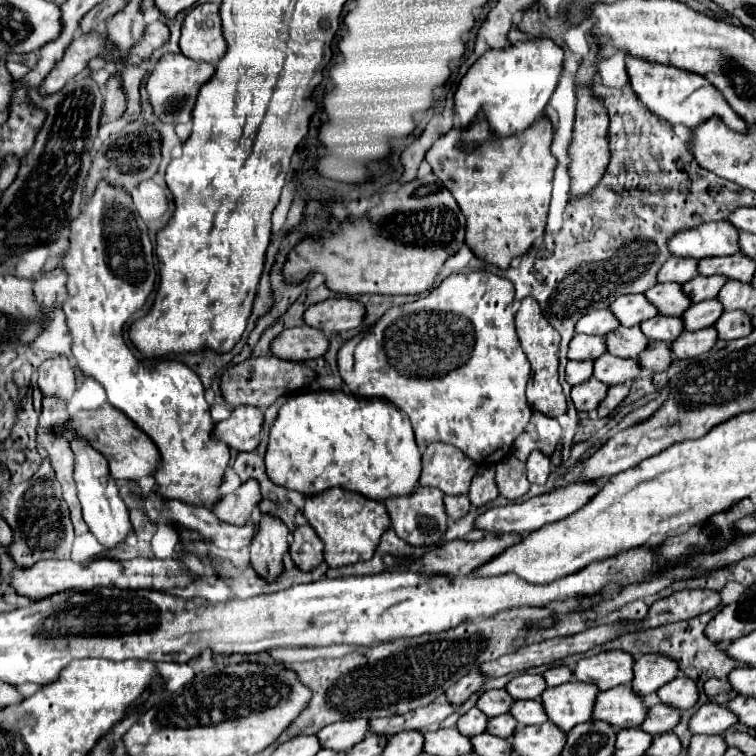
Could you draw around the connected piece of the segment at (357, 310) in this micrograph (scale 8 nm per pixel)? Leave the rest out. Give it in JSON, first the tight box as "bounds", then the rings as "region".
{"bounds":[304,298,364,332],"region":[[[328,298],[304,312],[304,324],[322,332],[358,328],[364,320],[364,306],[352,298]]]}

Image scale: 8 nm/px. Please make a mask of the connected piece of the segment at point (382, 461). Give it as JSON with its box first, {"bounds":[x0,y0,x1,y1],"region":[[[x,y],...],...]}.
{"bounds":[266,390,420,502],"region":[[[318,390],[318,392],[298,392],[292,394],[288,398],[288,402],[280,408],[278,418],[274,422],[274,426],[270,428],[270,436],[268,436],[268,448],[266,448],[266,474],[270,476],[272,482],[296,490],[300,494],[318,494],[322,490],[328,490],[330,486],[346,486],[346,490],[358,490],[360,494],[366,494],[368,498],[378,498],[380,502],[384,502],[386,498],[396,498],[396,496],[406,496],[414,492],[414,486],[418,484],[420,478],[420,450],[416,446],[414,434],[412,434],[412,426],[410,420],[406,418],[406,414],[402,414],[402,410],[398,410],[394,404],[390,404],[388,400],[382,398],[362,398],[356,394],[346,394],[346,392],[328,392],[328,390]]]}

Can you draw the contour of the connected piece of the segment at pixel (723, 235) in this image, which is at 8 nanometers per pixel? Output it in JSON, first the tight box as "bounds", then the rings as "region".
{"bounds":[668,222,738,258],"region":[[[706,222],[696,228],[676,232],[668,240],[668,250],[678,258],[706,258],[706,256],[730,256],[738,252],[738,230],[730,222]]]}

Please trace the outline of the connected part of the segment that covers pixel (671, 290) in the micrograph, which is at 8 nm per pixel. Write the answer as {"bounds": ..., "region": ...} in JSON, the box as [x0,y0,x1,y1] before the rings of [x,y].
{"bounds":[644,282,692,316],"region":[[[676,282],[656,284],[650,290],[646,290],[644,296],[656,306],[658,314],[662,314],[662,316],[682,316],[684,310],[692,304],[686,298],[686,294],[682,294],[680,284],[676,284]]]}

